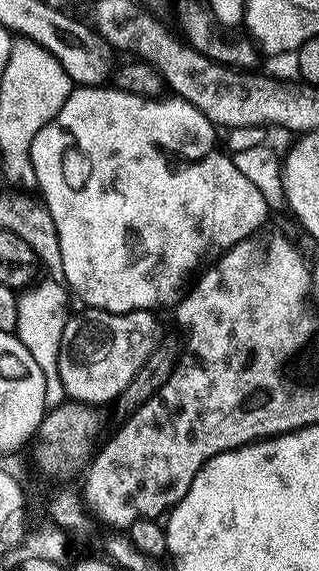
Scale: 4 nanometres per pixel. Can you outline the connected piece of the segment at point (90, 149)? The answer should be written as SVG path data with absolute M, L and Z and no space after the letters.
M100 85L97 87L80 87L76 86L74 88L75 92L72 95L68 94L64 98L63 104L56 110L55 115L50 121L41 129L41 133L37 133L37 137L33 137L33 145L31 146L31 160L33 161L33 169L35 170L35 182L37 184L37 191L43 194L41 196L41 203L47 208L49 214L52 215L53 224L57 227L57 237L60 238L61 256L62 264L64 266L64 277L66 286L69 288L70 294L75 295L80 299L81 302L87 303L88 308L94 309L96 311L108 311L109 313L125 313L126 311L151 311L156 309L155 307L163 307L166 303L174 304L176 300L180 298L181 292L184 290L183 282L187 278L190 280L192 278L191 270L206 257L207 254L211 254L211 257L218 256L220 253L227 251L233 245L237 245L243 239L250 239L252 235L256 234L260 230L259 227L263 222L266 221L267 216L269 216L269 210L265 203L265 198L262 197L260 190L256 188L237 169L232 156L230 154L221 152L215 148L215 131L217 132L216 124L209 122L206 117L204 117L194 105L189 101L178 97L170 97L171 99L163 99L164 97L156 97L153 99L146 99L140 95L134 95L133 93L125 93L124 91L115 90L114 86L111 85Z

